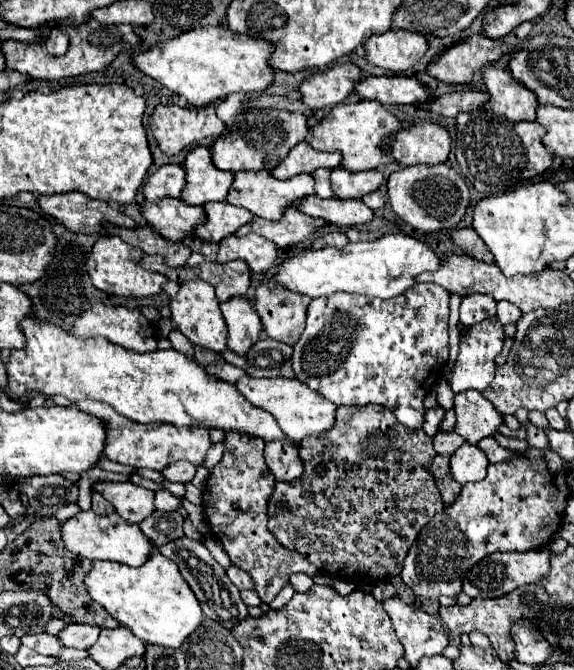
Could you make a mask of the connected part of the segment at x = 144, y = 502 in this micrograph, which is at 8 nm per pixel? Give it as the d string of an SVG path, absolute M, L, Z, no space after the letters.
M96 482L94 486L130 524L138 524L154 512L154 492L132 482Z

